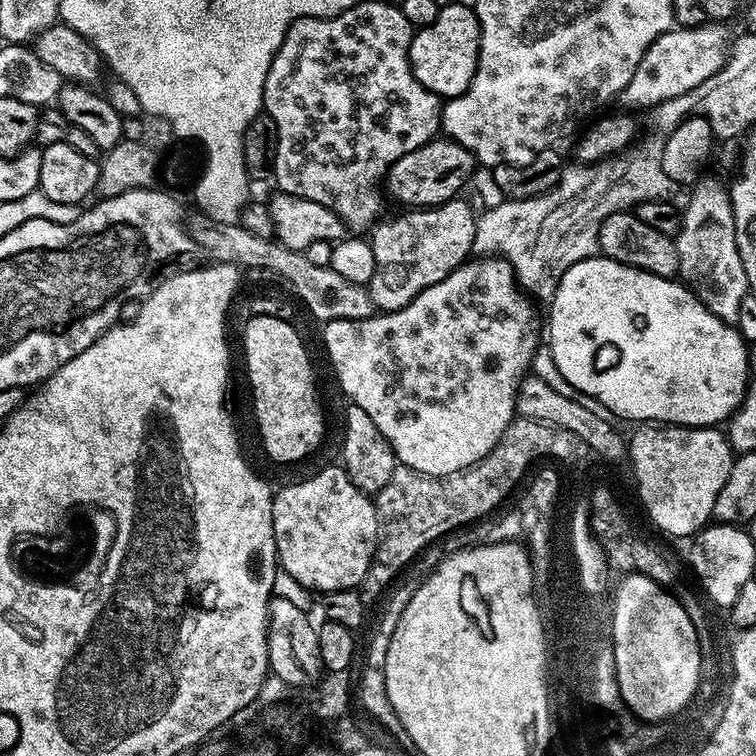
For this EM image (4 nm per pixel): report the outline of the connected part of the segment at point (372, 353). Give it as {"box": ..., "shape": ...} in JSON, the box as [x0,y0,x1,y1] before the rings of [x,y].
{"box":[323,256,542,476],"shape":[[[494,256],[469,258],[458,265],[442,282],[434,282],[422,294],[414,297],[402,310],[380,312],[361,320],[329,320],[323,325],[324,348],[328,351],[328,360],[332,363],[332,372],[340,383],[340,388],[349,397],[351,403],[366,410],[370,422],[382,430],[382,438],[390,442],[397,461],[403,467],[418,470],[425,476],[449,476],[455,472],[465,472],[473,468],[479,460],[486,458],[503,436],[503,432],[517,415],[516,396],[521,382],[529,375],[532,358],[536,349],[542,344],[542,320],[536,317],[537,305],[526,295],[523,288],[516,283],[516,271],[507,262]]]}

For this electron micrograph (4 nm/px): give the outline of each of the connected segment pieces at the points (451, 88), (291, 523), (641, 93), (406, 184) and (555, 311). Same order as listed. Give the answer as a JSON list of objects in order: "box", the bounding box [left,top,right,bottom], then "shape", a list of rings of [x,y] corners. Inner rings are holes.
[{"box":[408,4,480,98],"shape":[[[447,4],[441,7],[438,18],[430,26],[415,29],[408,61],[414,78],[441,98],[460,96],[470,86],[480,57],[480,23],[475,7],[468,4]]]},{"box":[272,467,380,594],"shape":[[[343,467],[324,468],[297,484],[288,484],[272,497],[272,521],[274,522],[274,542],[279,567],[294,578],[303,588],[316,594],[359,589],[360,583],[372,565],[372,556],[380,538],[380,517],[376,514],[373,497],[358,490],[354,482],[345,474]]]},{"box":[619,22,730,108],"shape":[[[713,22],[711,24],[700,24],[697,28],[681,28],[673,26],[668,32],[663,32],[655,42],[642,54],[642,62],[634,70],[634,78],[630,78],[628,85],[619,94],[619,103],[624,103],[628,108],[648,108],[659,106],[665,100],[678,98],[678,94],[686,94],[695,88],[703,89],[704,83],[711,76],[720,76],[724,65],[728,62],[730,55],[730,39],[728,40],[729,25],[724,22]]]},{"box":[384,138,476,208],"shape":[[[433,138],[417,150],[404,154],[388,168],[384,179],[387,195],[410,208],[436,207],[457,197],[458,191],[473,175],[476,163],[461,144],[444,138]],[[468,177],[468,178],[467,178]],[[391,195],[391,196],[390,196]]]},{"box":[546,256,750,428],"shape":[[[592,256],[582,262],[574,262],[562,274],[556,292],[550,301],[552,309],[546,316],[546,346],[552,352],[554,366],[582,394],[594,398],[604,408],[605,413],[613,412],[624,420],[640,420],[636,422],[655,422],[660,426],[679,426],[681,428],[711,428],[720,426],[731,417],[744,401],[744,392],[750,383],[748,370],[748,344],[729,321],[718,318],[703,302],[692,293],[692,289],[675,279],[667,280],[635,268],[633,272],[592,272]]]}]

